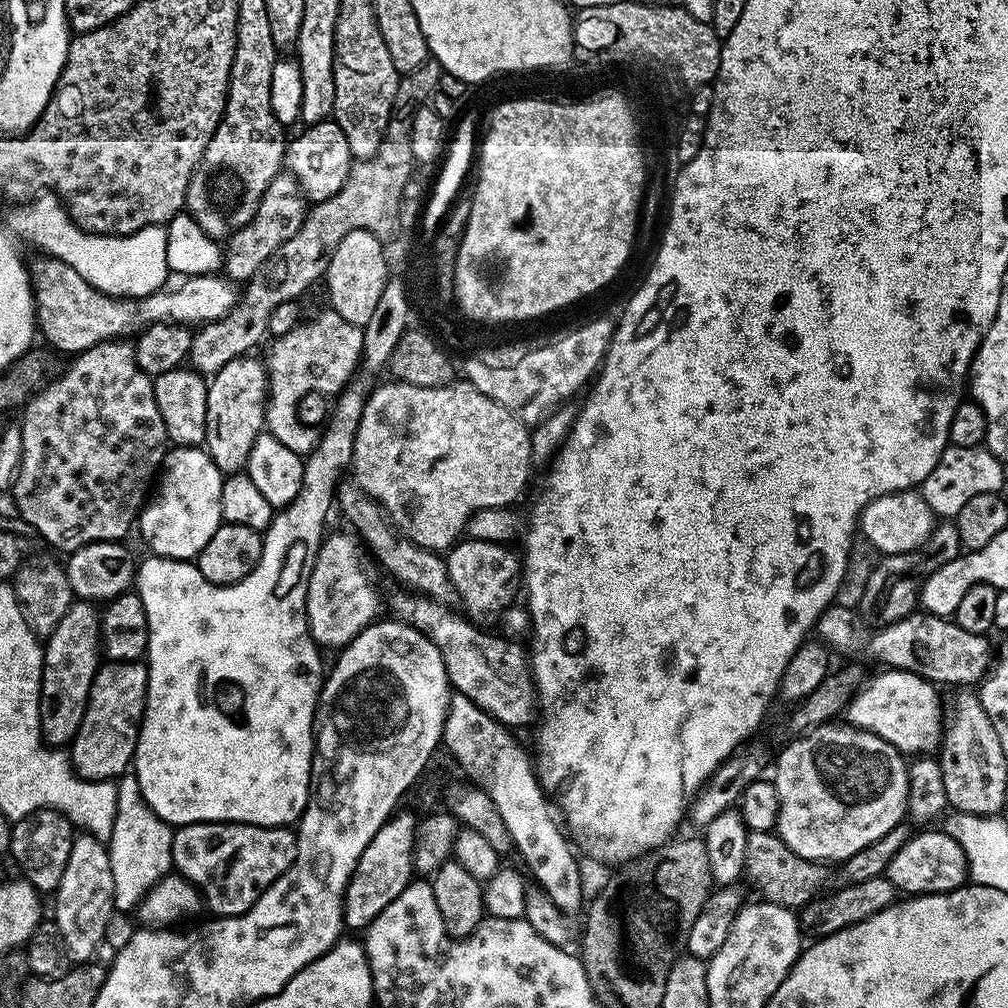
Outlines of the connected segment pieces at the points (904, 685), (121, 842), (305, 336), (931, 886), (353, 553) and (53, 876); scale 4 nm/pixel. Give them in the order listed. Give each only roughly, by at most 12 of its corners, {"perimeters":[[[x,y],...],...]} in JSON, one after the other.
{"perimeters":[[[885,669],[844,709],[908,756],[942,738],[937,687]],[[117,781],[106,842],[115,909],[133,911],[173,869],[173,827]],[[331,308],[271,341],[265,429],[305,457],[311,392],[339,394],[362,361],[361,325]],[[946,830],[915,833],[885,876],[908,896],[946,893],[969,879]],[[352,532],[321,541],[307,622],[343,649],[379,617],[377,563]],[[54,808],[13,823],[8,852],[37,892],[55,893],[73,839]]]}

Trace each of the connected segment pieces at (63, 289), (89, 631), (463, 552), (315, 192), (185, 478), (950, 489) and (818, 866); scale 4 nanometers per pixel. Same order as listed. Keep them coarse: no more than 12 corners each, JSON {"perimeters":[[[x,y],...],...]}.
{"perimeters":[[[35,258],[37,331],[79,355],[149,324],[211,324],[238,299],[220,274],[107,296]],[[77,599],[43,645],[40,736],[68,746],[102,663],[101,609]],[[504,542],[447,549],[463,615],[492,626],[518,596],[522,560]],[[331,118],[305,127],[284,164],[309,201],[334,198],[354,163]],[[173,447],[138,517],[153,556],[195,561],[221,526],[225,473]],[[987,447],[944,449],[920,485],[937,517],[1001,491],[1003,464]],[[748,833],[745,875],[767,903],[798,910],[829,883],[777,833]]]}

